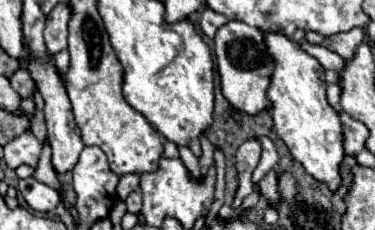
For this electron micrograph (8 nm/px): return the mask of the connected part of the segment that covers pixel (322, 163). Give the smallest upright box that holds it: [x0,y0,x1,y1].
[267,33,343,191]

